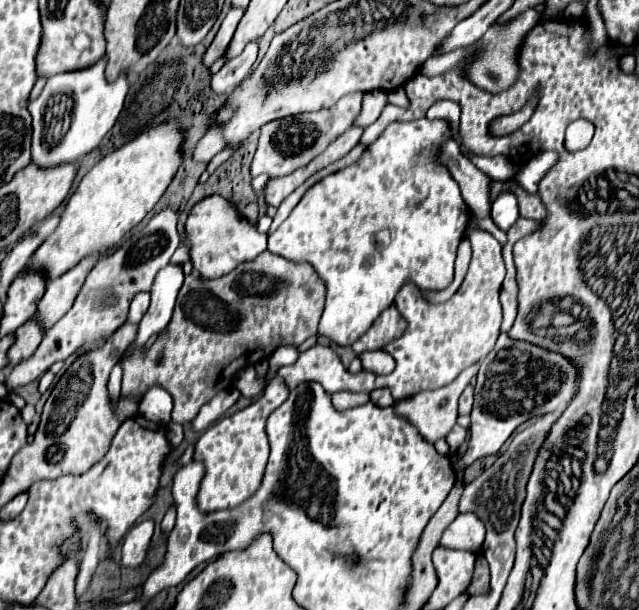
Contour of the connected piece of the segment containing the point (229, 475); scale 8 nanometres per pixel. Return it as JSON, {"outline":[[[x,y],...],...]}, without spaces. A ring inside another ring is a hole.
{"outline":[[[276,376],[256,402],[228,418],[222,418],[218,424],[210,426],[200,436],[194,448],[194,460],[202,462],[206,470],[200,482],[200,490],[196,494],[196,504],[202,512],[208,514],[216,510],[236,508],[250,496],[254,496],[254,492],[260,488],[266,462],[270,456],[266,420],[288,398],[288,392],[290,388],[284,384],[284,380]]]}

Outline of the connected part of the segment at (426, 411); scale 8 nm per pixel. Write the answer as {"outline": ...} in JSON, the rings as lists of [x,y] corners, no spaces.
{"outline":[[[476,366],[472,368],[466,368],[452,384],[444,386],[444,388],[438,388],[438,390],[430,390],[430,392],[420,392],[420,394],[414,394],[410,398],[404,398],[404,400],[398,400],[394,402],[392,410],[396,416],[402,416],[406,420],[410,420],[412,426],[416,426],[416,430],[422,434],[424,440],[428,440],[430,444],[434,444],[436,440],[440,438],[446,438],[446,434],[452,430],[452,426],[456,424],[456,418],[458,418],[458,424],[468,428],[470,426],[470,418],[468,416],[458,416],[456,412],[456,404],[458,404],[458,396],[460,392],[466,388],[466,384],[472,380],[472,376],[476,374]]]}

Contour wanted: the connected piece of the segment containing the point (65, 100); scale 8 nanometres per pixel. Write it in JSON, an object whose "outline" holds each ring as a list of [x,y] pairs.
{"outline":[[[106,60],[92,64],[92,68],[64,72],[48,78],[42,94],[28,104],[32,114],[32,162],[40,168],[54,168],[60,164],[76,162],[90,154],[108,130],[114,126],[128,92],[128,78],[122,74],[118,80],[108,82],[104,76]]]}

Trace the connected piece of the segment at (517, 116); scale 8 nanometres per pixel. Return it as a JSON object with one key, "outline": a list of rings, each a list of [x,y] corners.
{"outline":[[[534,96],[517,113],[493,120],[489,126],[489,133],[497,137],[514,132],[531,118],[537,104],[538,97]]]}

